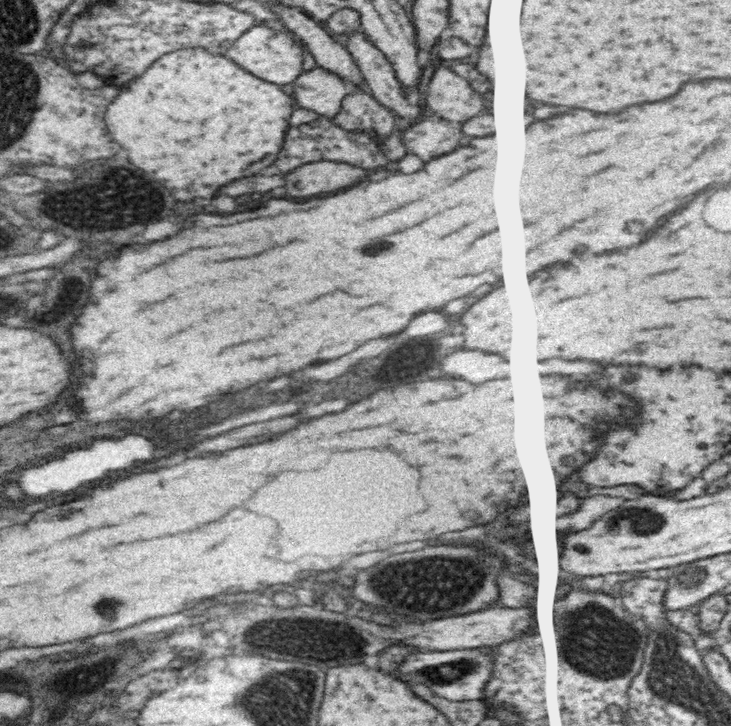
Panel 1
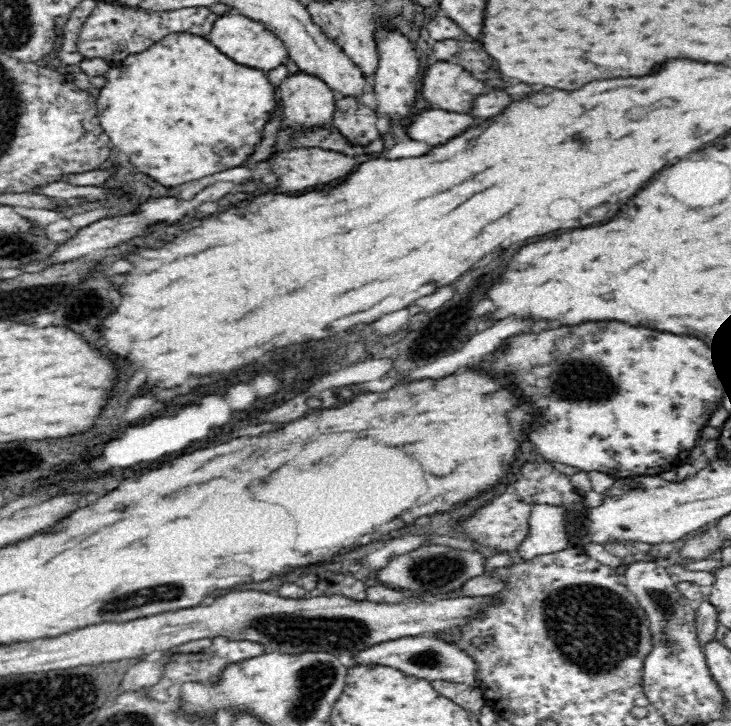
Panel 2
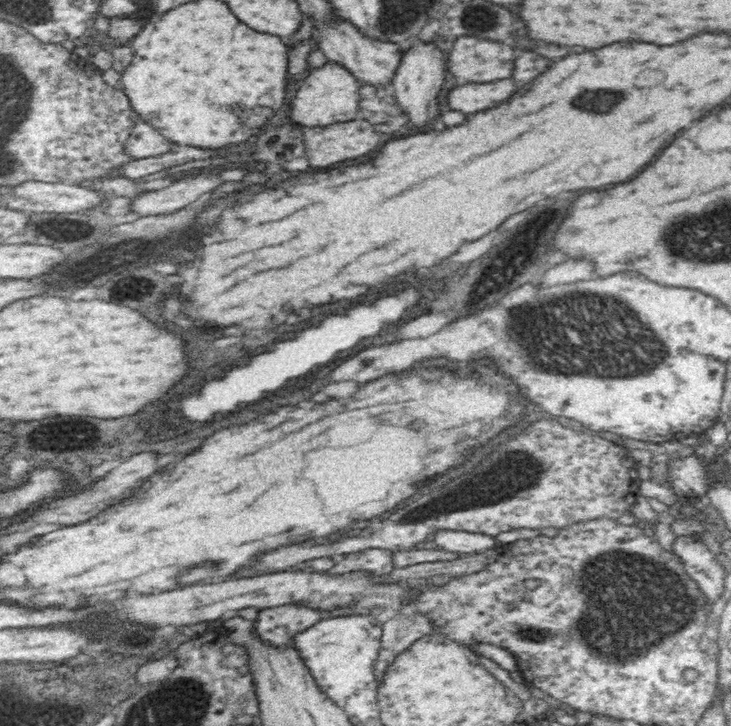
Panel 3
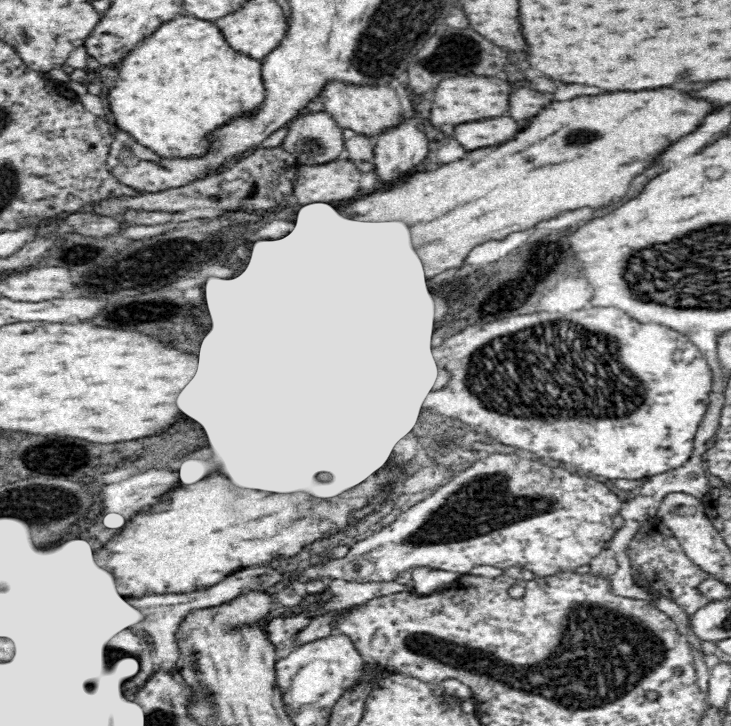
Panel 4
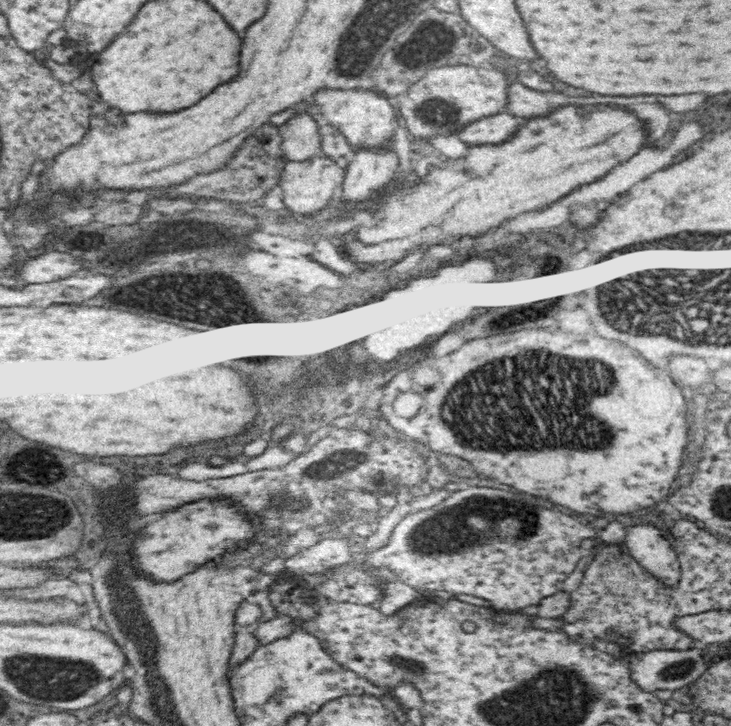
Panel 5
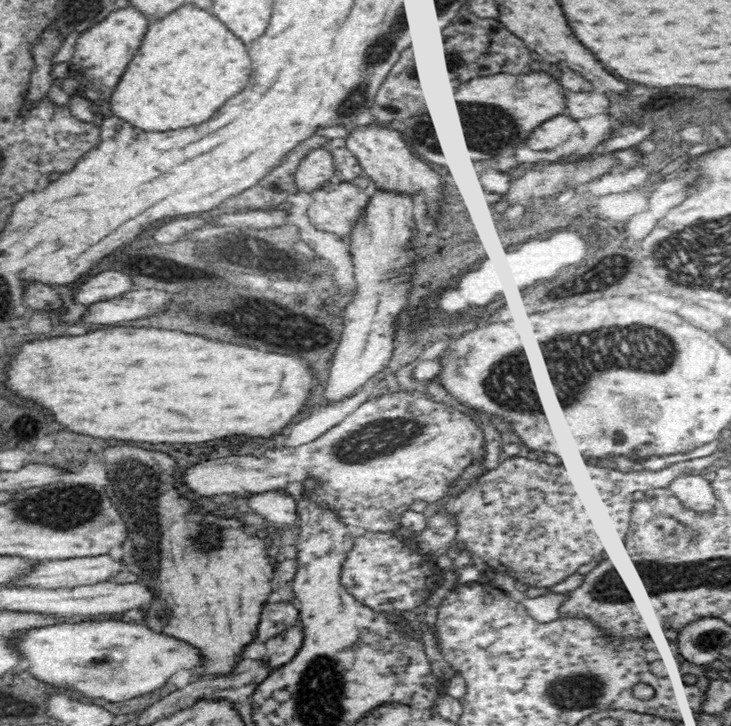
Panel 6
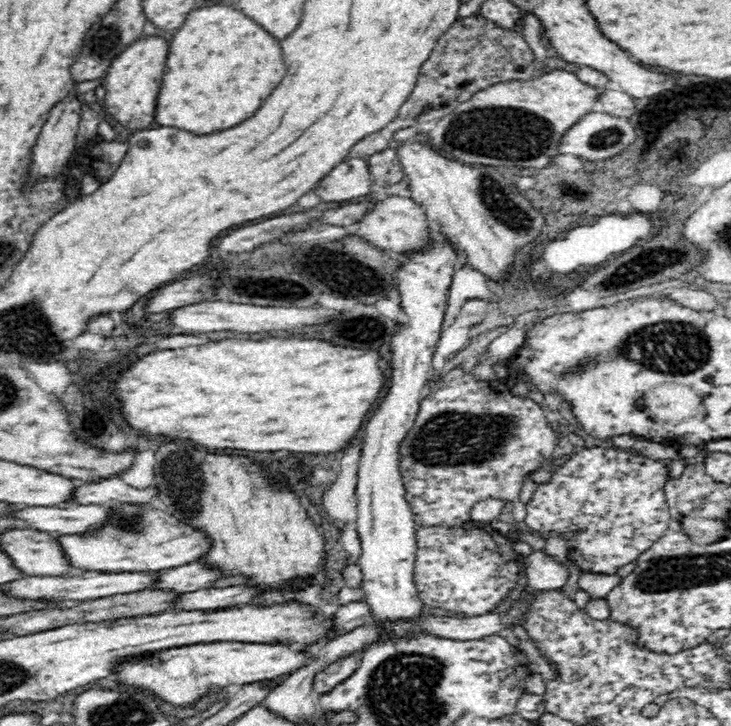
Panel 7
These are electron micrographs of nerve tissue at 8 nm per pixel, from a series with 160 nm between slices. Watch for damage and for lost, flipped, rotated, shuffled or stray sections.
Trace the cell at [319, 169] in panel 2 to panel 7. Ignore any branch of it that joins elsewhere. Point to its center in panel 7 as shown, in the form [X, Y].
[399, 225]

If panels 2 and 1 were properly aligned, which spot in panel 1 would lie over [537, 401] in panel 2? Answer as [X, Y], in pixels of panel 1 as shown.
[560, 422]

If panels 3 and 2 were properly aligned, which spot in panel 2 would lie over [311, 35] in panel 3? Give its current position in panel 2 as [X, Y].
[293, 64]

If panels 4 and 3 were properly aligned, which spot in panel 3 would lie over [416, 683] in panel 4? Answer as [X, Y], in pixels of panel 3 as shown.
[452, 650]

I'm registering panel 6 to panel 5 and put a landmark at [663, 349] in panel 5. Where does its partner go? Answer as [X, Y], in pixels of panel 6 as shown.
[702, 312]

